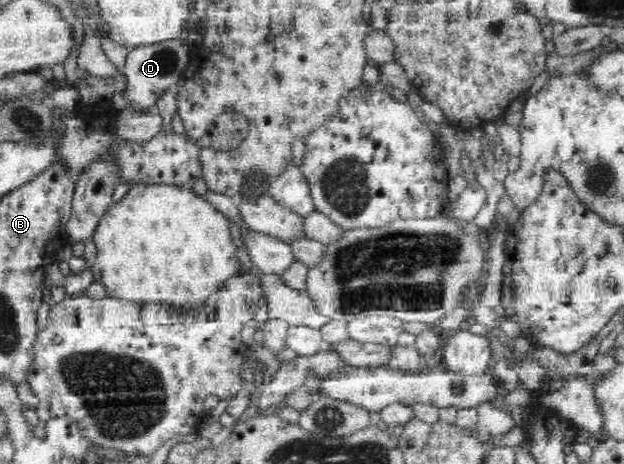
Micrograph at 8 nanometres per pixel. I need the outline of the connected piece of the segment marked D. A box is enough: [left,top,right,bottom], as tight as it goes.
[123,39,190,114]

